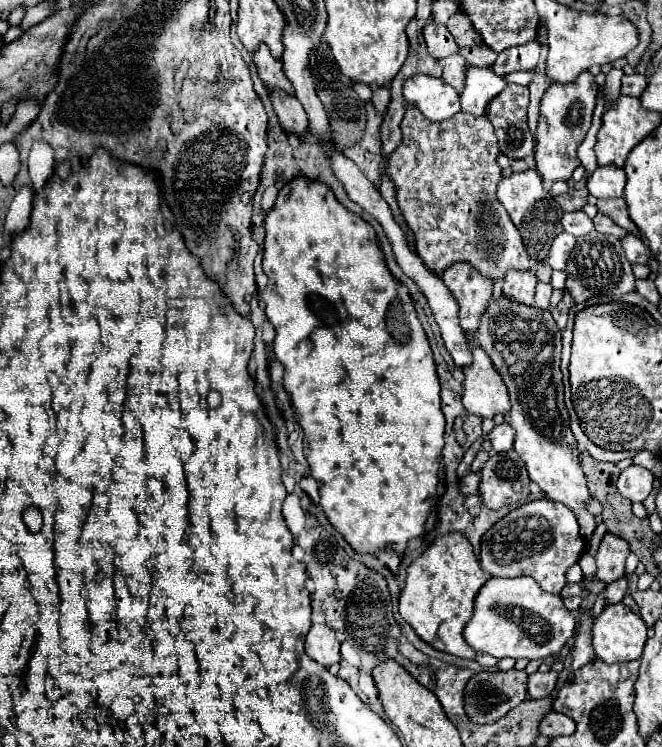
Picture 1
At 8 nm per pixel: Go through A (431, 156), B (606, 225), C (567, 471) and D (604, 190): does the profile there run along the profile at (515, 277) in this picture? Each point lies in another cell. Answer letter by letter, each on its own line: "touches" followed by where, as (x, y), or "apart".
A: touches (517, 269)
B: apart
C: touches (516, 300)
D: apart

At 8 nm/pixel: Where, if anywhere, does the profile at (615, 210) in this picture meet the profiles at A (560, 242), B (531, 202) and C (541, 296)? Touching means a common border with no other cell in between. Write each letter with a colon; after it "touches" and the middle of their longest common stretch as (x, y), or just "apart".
A: apart
B: apart
C: apart

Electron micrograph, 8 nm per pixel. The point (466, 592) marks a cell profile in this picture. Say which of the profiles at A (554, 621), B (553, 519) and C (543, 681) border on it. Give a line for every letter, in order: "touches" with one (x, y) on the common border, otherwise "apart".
A: touches (471, 616)
B: touches (482, 567)
C: apart

